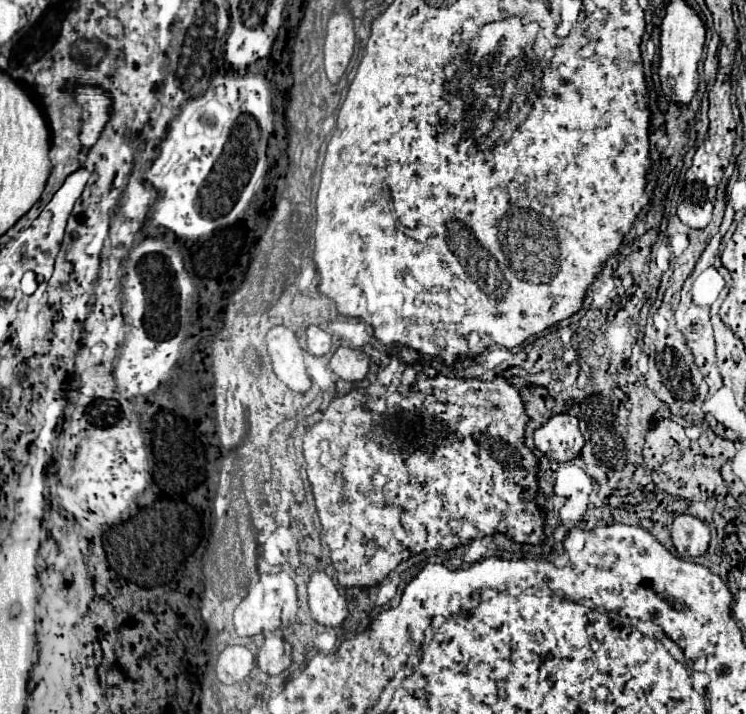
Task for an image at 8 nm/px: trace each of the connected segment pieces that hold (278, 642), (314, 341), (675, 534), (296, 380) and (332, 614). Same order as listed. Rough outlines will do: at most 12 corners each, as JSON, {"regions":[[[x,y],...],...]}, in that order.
{"regions":[[[267,633],[257,665],[279,675],[291,665],[291,645],[279,633]],[[315,325],[307,327],[307,347],[313,355],[327,355],[331,335]],[[677,515],[673,545],[683,559],[709,545],[709,527],[693,515]],[[275,325],[267,351],[275,375],[293,391],[311,389],[295,333]],[[325,571],[311,575],[311,617],[337,629],[349,615]]]}

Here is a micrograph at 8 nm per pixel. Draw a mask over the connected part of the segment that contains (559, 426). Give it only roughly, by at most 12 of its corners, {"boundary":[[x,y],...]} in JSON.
{"boundary":[[555,415],[533,433],[551,461],[579,455],[585,439],[577,417]]}

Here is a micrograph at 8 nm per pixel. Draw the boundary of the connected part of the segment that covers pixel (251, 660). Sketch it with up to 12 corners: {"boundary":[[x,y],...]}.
{"boundary":[[227,647],[217,659],[217,679],[243,681],[255,665],[247,647]]}

